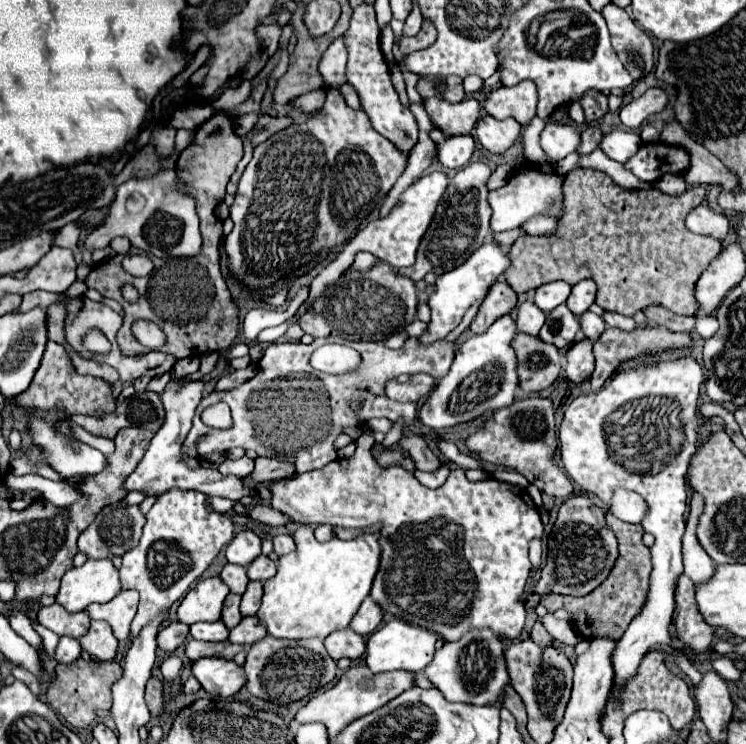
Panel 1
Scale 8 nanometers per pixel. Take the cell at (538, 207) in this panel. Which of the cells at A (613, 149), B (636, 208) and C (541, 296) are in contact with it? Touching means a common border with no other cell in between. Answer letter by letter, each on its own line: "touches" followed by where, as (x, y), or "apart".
A: apart
B: touches (563, 198)
C: apart

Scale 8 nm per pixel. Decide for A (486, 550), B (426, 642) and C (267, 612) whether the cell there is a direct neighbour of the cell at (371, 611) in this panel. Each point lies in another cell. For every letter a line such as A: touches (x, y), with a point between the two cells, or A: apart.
A: touches (376, 602)
B: touches (376, 629)
C: touches (356, 611)

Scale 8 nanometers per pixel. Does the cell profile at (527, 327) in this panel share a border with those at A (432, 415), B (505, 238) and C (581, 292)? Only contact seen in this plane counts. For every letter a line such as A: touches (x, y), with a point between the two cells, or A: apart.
A: touches (516, 326)
B: apart
C: apart

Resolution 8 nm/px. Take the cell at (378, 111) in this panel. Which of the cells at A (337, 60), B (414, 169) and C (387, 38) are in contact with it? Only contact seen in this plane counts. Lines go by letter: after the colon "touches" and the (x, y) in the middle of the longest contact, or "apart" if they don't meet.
A: touches (347, 56)
B: touches (418, 130)
C: touches (380, 48)

